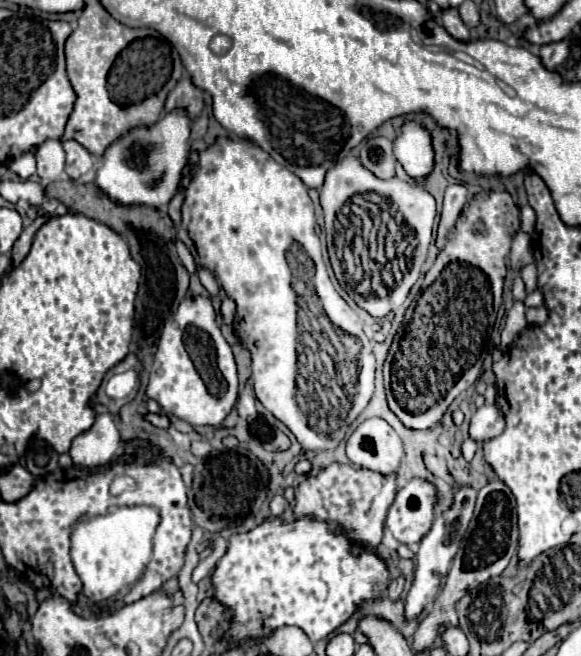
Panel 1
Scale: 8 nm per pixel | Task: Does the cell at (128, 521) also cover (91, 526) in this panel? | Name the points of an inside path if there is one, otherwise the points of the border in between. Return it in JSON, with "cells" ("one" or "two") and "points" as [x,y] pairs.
{"cells":"one","points":[[109,525]]}

